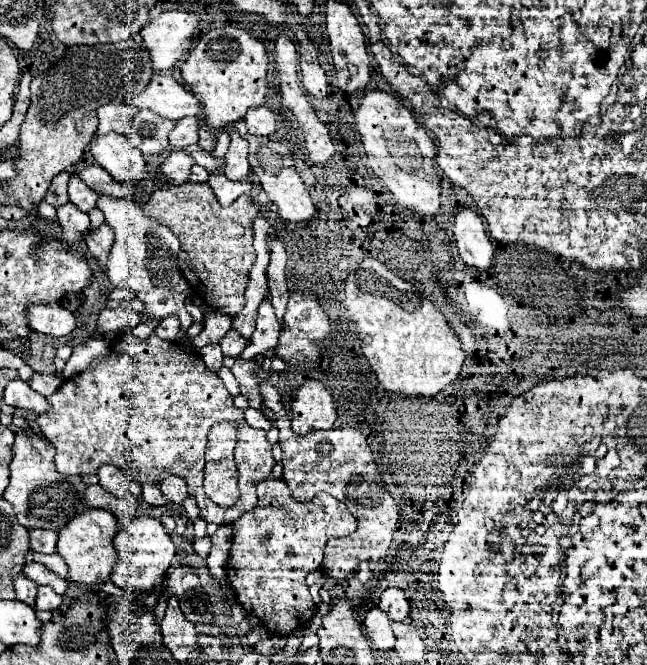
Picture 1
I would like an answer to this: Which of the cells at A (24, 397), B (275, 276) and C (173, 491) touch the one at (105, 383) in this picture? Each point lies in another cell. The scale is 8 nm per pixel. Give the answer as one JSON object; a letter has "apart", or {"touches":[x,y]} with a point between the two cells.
{"A":{"touches":[36,412]},"B":"apart","C":{"touches":[180,479]}}

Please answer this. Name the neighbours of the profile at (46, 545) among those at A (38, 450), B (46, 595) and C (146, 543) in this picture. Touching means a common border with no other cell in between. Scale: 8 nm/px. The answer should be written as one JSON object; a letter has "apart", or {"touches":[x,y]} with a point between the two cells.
{"A":{"touches":[43,528]},"B":"apart","C":"apart"}

